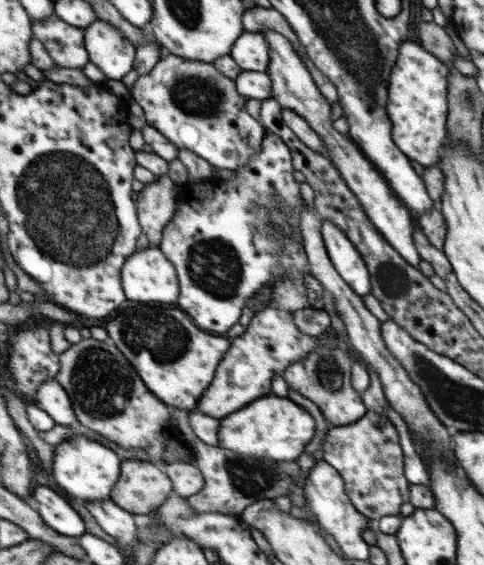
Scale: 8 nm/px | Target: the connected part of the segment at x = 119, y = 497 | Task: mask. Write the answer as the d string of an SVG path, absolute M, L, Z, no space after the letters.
M148 460L122 461L119 473L111 499L132 515L154 513L173 490L170 477L163 467Z

